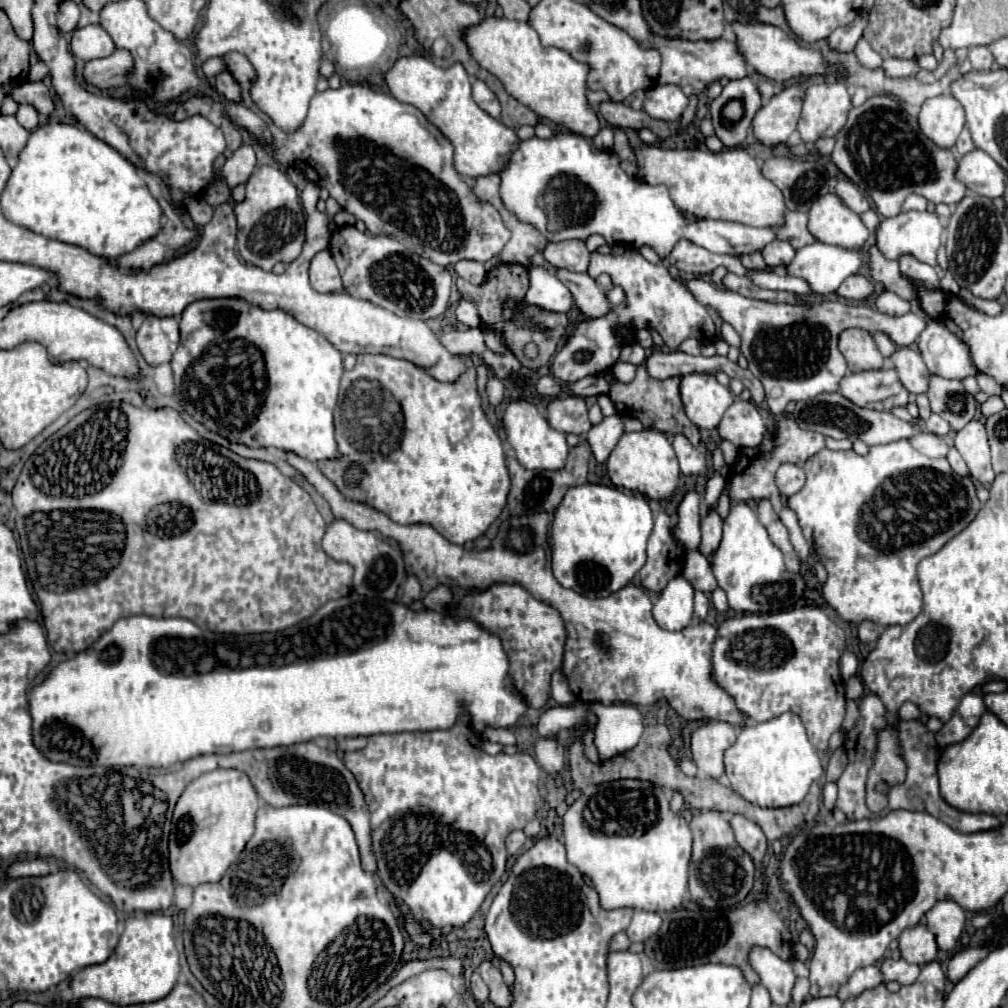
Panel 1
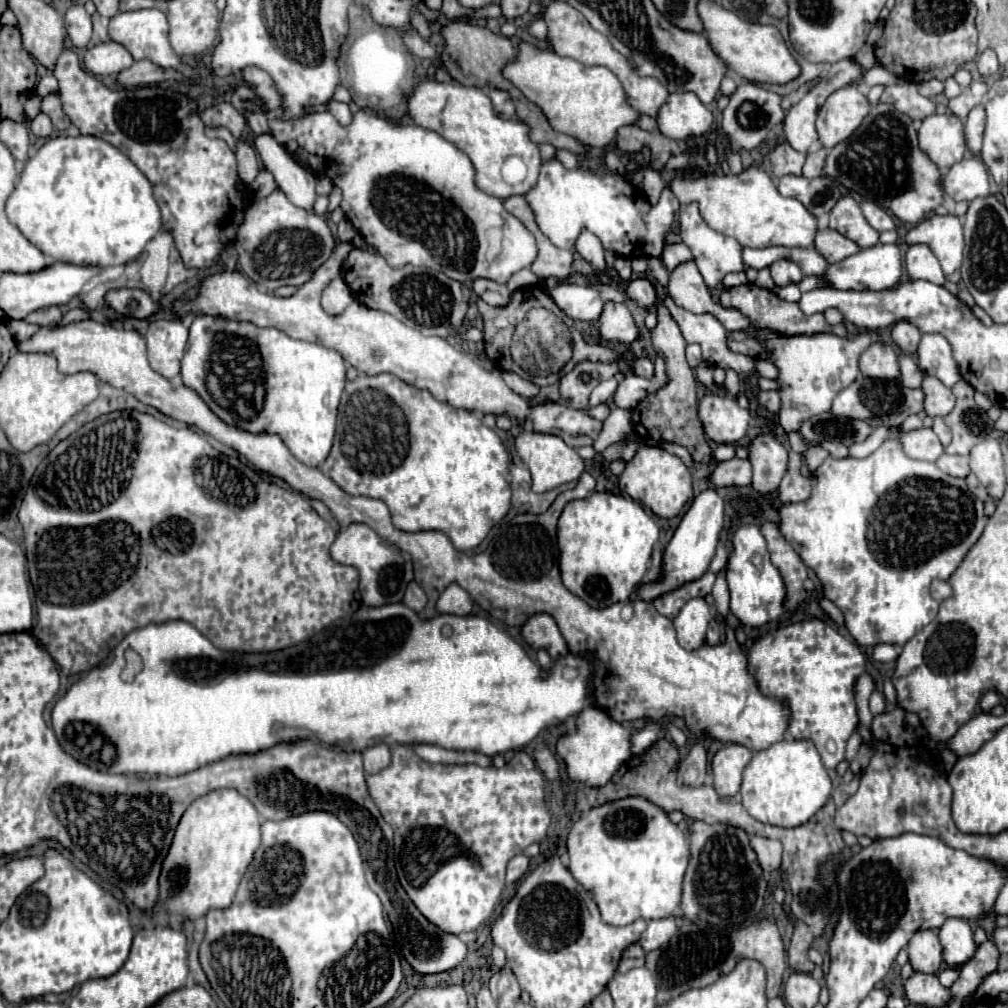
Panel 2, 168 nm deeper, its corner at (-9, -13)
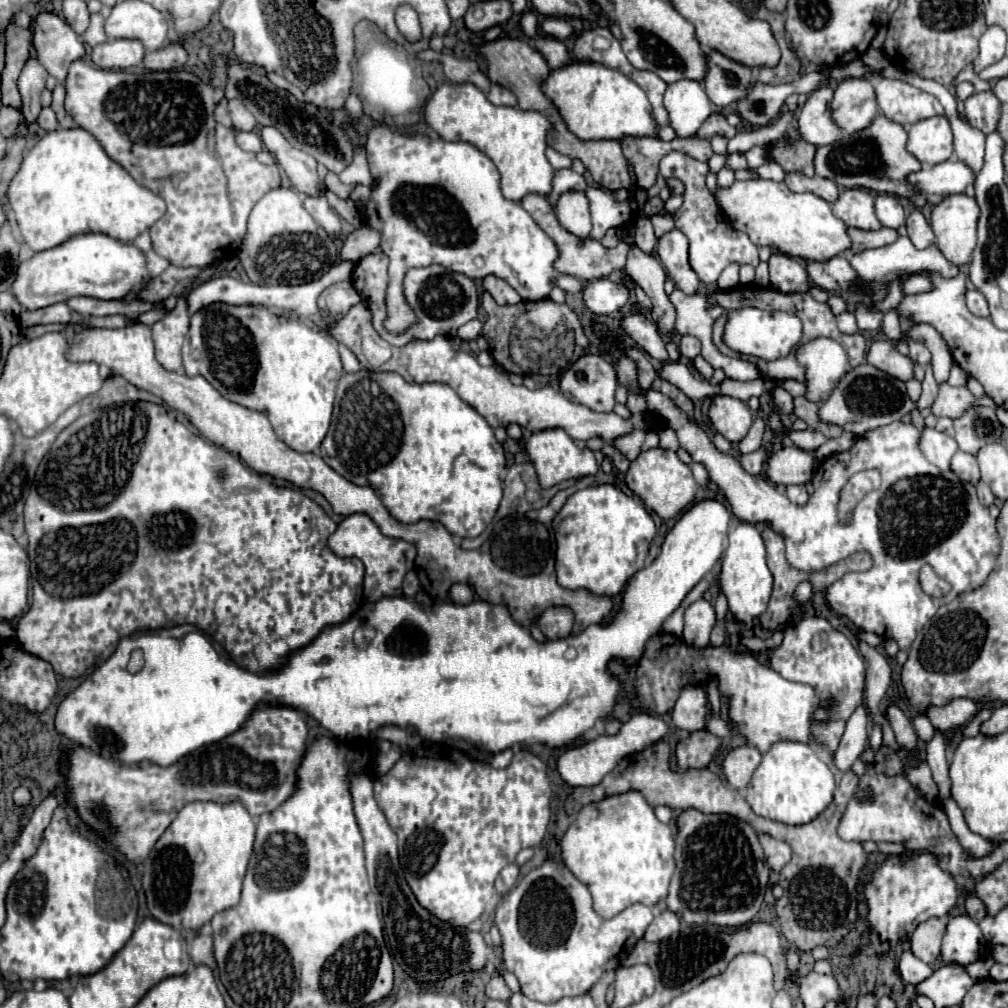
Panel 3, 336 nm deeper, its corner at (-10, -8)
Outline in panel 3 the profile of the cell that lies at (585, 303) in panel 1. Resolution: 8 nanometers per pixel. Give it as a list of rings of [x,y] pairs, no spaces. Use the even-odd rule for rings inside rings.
[[[636,312],[636,314],[622,314],[620,316],[620,324],[622,330],[640,346],[646,350],[646,354],[650,354],[652,358],[666,362],[668,360],[668,352],[666,352],[666,344],[656,328],[656,324],[652,324],[644,314]]]

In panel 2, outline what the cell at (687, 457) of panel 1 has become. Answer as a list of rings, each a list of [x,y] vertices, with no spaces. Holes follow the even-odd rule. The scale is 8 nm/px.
[[[739,457],[717,463],[715,471],[711,473],[711,481],[715,487],[727,487],[727,485],[747,487],[751,485],[751,463]]]

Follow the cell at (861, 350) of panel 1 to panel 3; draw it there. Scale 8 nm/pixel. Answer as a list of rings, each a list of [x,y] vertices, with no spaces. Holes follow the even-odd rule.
[[[874,340],[872,346],[866,352],[866,362],[880,368],[882,372],[888,372],[890,376],[906,382],[910,380],[912,374],[912,360],[908,356],[902,356],[896,350],[894,340]]]

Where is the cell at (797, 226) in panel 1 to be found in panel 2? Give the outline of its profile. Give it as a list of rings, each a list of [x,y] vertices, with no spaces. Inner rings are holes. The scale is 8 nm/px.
[[[819,229],[817,237],[815,237],[815,249],[829,261],[829,263],[839,263],[849,255],[855,255],[861,251],[861,247],[843,237],[841,233],[833,231],[833,229]]]

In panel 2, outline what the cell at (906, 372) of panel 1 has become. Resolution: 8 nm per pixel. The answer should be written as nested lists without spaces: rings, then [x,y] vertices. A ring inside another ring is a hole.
[[[925,375],[921,389],[927,395],[925,397],[925,413],[929,417],[945,417],[955,407],[955,395],[939,379]]]

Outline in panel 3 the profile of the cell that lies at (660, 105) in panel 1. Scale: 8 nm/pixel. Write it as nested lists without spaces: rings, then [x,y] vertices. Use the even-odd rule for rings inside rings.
[[[680,80],[670,84],[664,94],[664,106],[670,116],[670,126],[678,136],[694,136],[710,116],[710,98],[700,82]]]

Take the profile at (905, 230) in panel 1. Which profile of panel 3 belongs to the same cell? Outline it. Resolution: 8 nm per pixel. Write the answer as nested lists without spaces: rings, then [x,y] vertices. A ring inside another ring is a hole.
[[[966,194],[946,196],[930,214],[930,226],[936,236],[938,250],[948,262],[962,266],[968,264],[972,248],[976,246],[976,220],[978,204]]]

